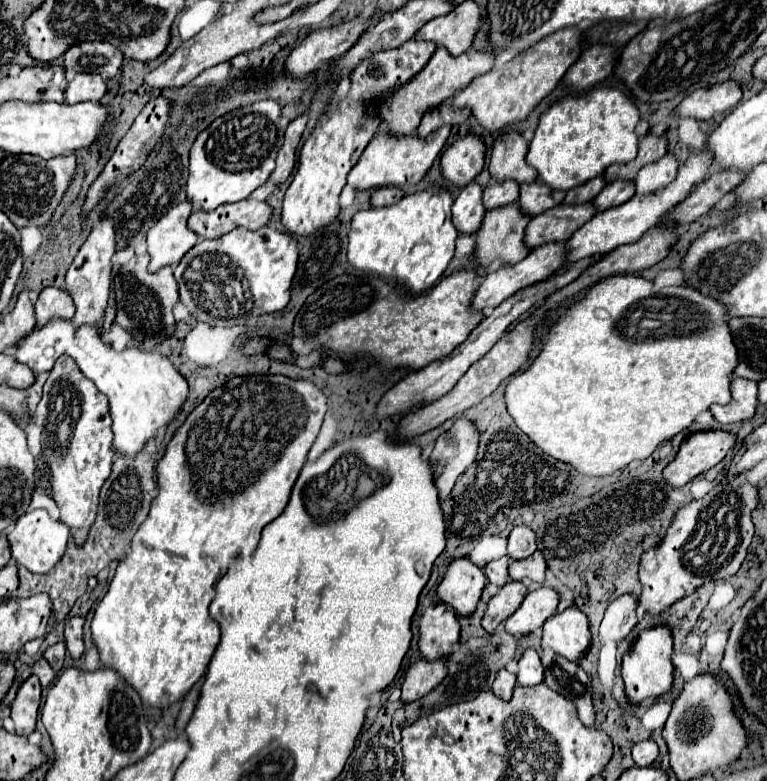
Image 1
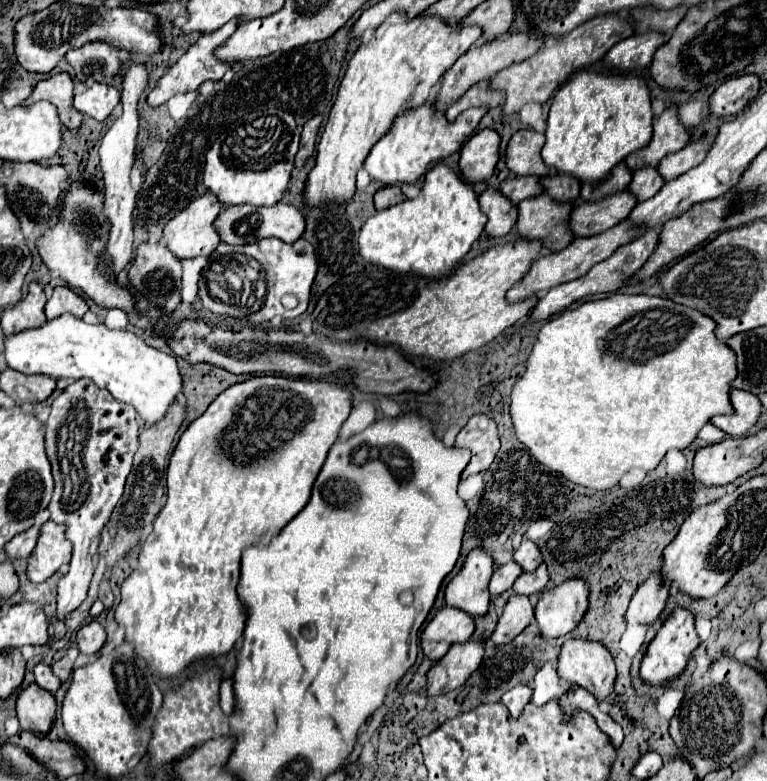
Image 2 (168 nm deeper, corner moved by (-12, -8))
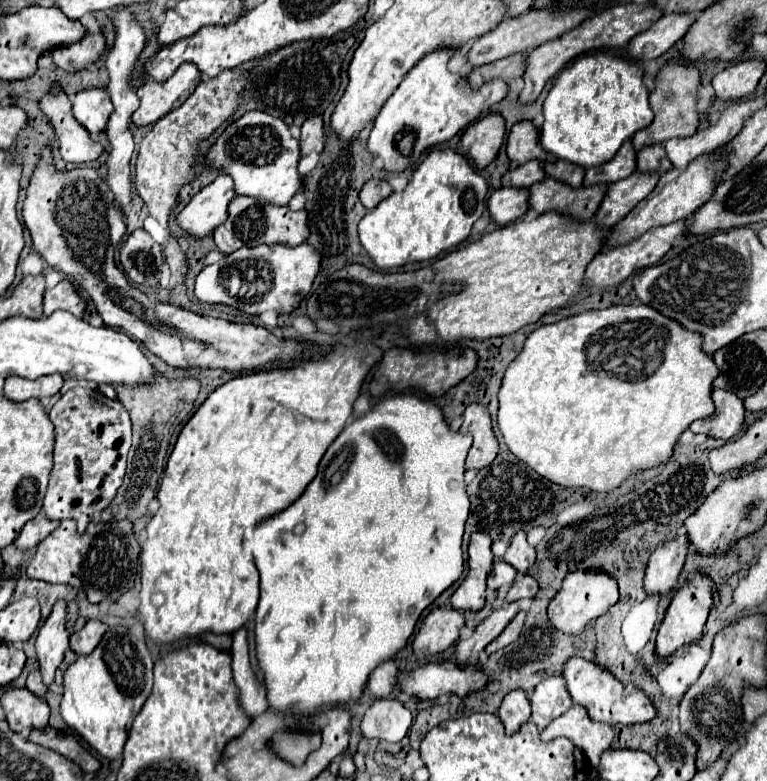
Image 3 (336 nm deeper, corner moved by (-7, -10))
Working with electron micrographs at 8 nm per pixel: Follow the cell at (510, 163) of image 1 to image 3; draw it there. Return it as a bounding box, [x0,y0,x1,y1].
[507,122,553,166]

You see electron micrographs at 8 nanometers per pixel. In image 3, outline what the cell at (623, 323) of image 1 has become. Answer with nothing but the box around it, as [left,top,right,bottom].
[497,304,719,492]

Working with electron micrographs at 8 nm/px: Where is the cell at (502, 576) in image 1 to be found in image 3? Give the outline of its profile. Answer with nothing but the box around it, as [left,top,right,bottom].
[487,562,517,590]

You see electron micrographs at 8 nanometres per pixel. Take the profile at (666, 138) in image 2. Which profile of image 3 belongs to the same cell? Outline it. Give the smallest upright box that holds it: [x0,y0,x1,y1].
[631,62,699,152]

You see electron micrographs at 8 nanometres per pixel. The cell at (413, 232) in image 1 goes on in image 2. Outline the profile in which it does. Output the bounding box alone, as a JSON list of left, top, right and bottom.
[360,162,486,276]

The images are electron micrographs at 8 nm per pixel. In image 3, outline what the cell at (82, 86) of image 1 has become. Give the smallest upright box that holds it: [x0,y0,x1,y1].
[73,88,113,134]

